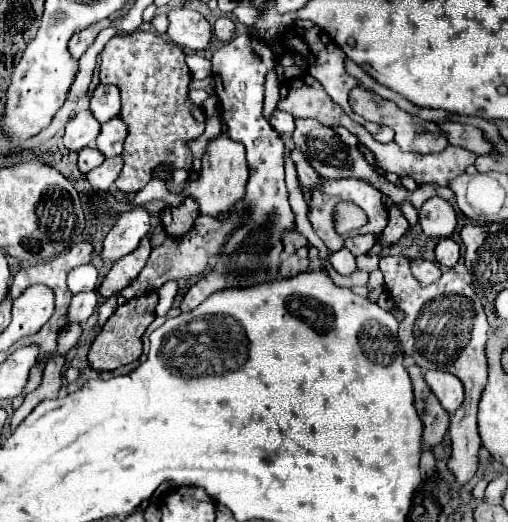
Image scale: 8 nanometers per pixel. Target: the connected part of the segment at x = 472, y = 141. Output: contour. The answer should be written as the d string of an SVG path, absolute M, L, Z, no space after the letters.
M447 122L447 124L439 124L439 126L447 134L449 144L471 150L477 156L491 152L491 144L483 138L483 132L479 128L457 124L457 122Z

